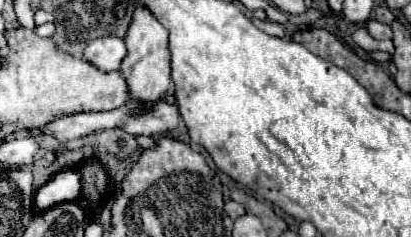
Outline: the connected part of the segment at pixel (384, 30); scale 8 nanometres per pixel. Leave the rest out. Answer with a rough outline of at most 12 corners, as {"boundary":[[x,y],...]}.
{"boundary":[[374,20],[366,28],[376,40],[392,38],[390,26]]}

